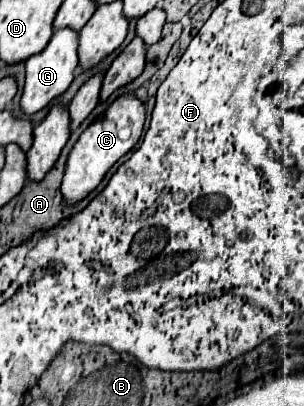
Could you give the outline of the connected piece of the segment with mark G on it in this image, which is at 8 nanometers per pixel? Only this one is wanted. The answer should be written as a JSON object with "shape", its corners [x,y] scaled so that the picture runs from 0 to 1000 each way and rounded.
{"shape":[[[234,69],[188,74],[174,84],[174,94],[161,99],[155,118],[141,128],[102,138],[102,148],[82,153],[82,217],[76,217],[76,236],[69,236],[76,281],[102,286],[102,281],[141,271],[155,256],[168,256],[181,241],[194,241],[227,217],[227,207],[247,192],[247,167],[260,158],[253,99],[260,99],[260,84],[247,84]]]}

